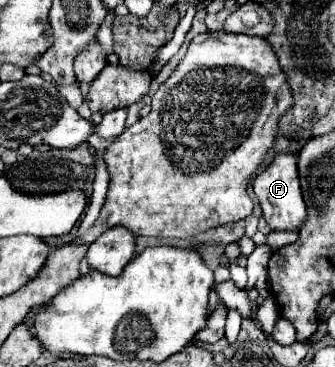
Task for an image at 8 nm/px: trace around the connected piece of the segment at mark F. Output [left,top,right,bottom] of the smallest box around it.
[252,153,306,231]

